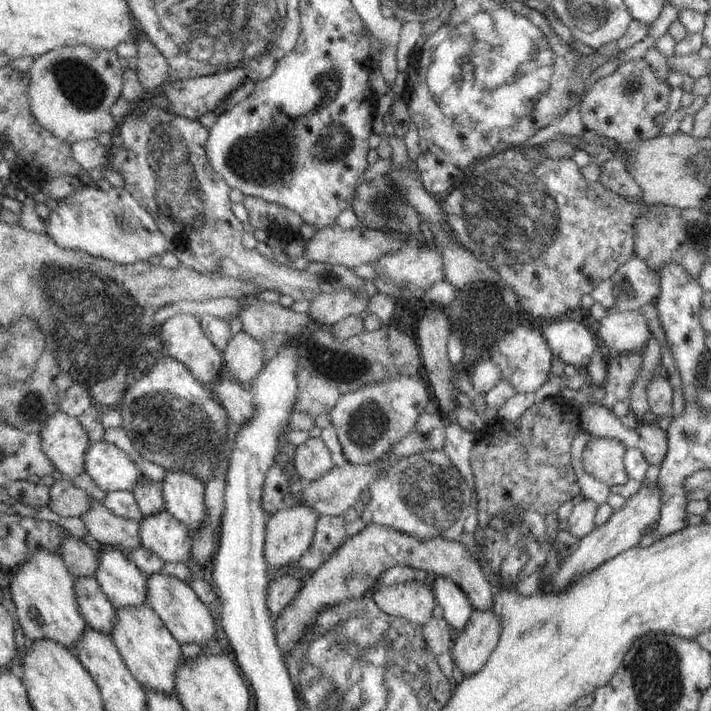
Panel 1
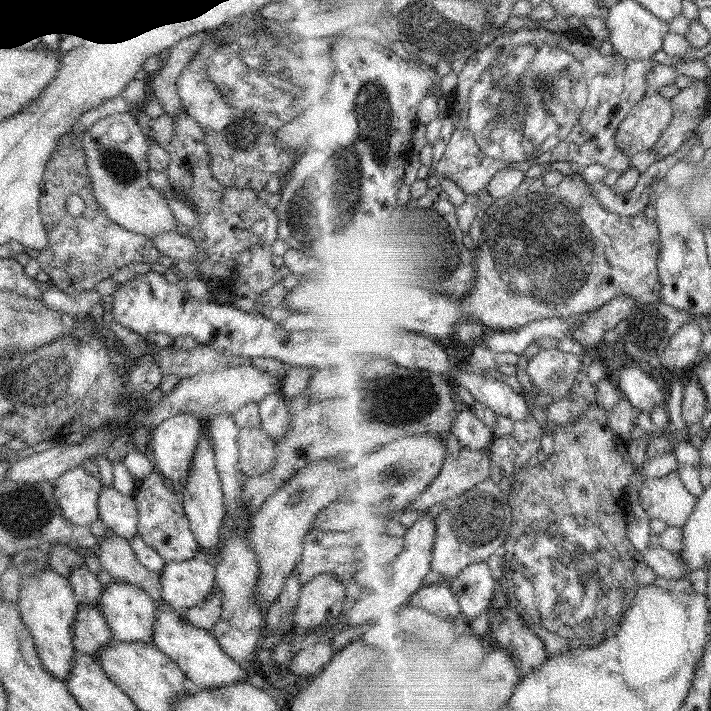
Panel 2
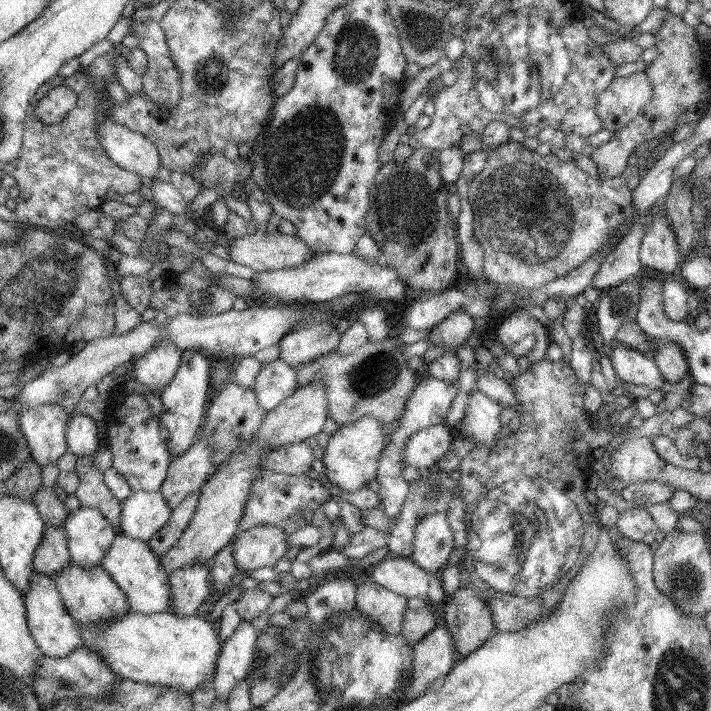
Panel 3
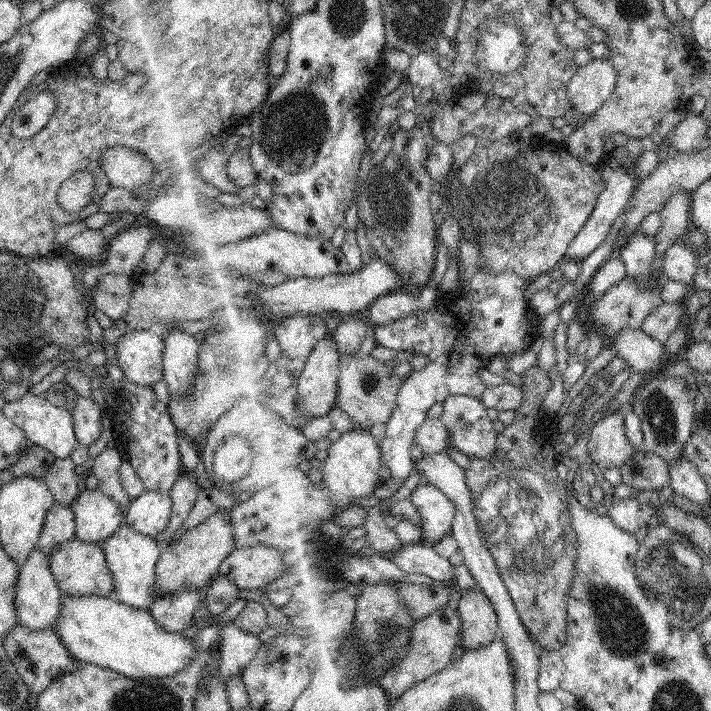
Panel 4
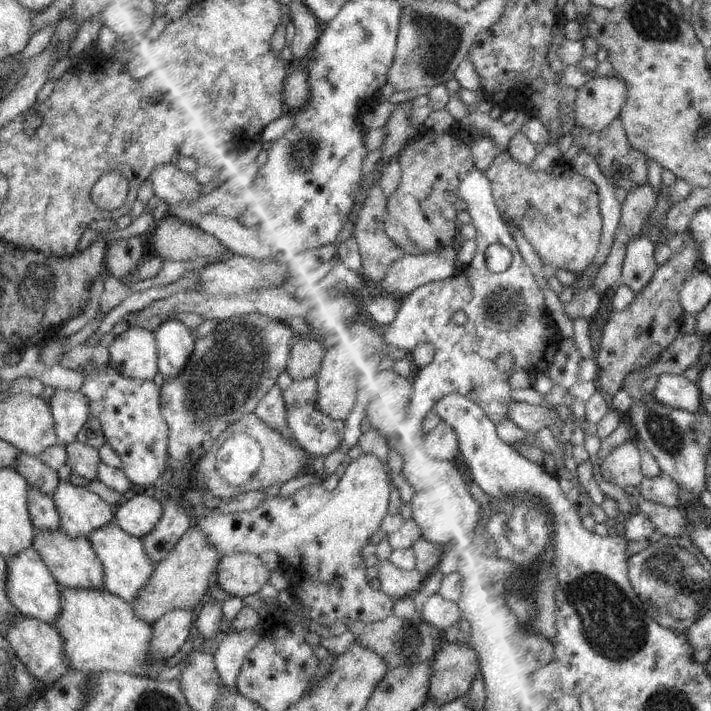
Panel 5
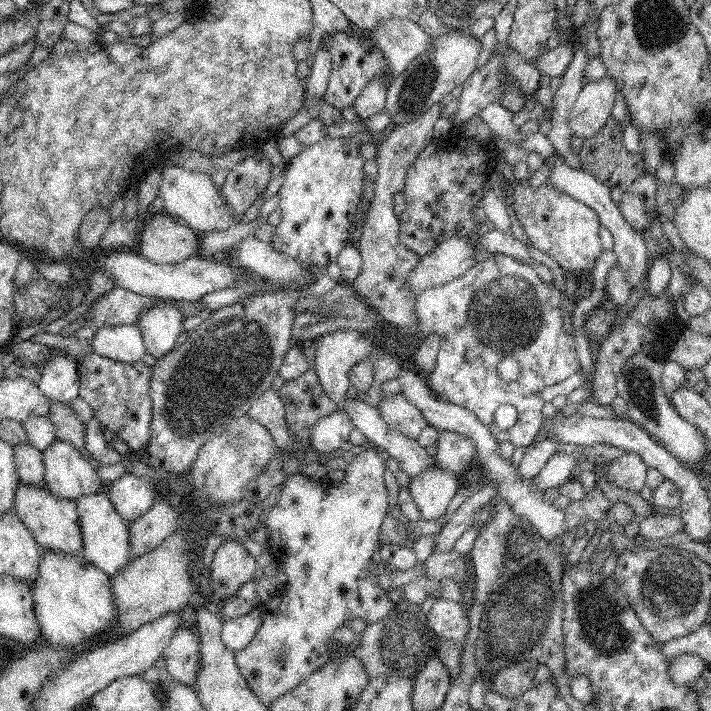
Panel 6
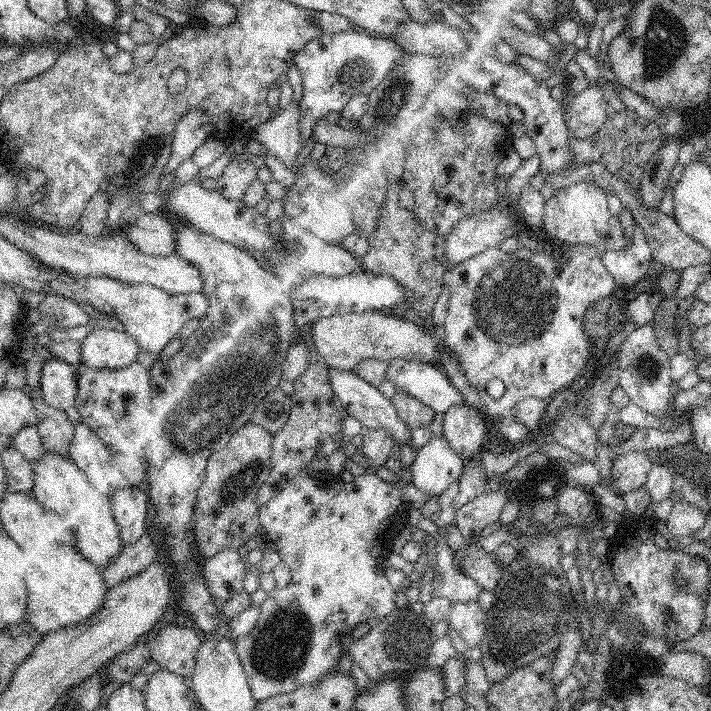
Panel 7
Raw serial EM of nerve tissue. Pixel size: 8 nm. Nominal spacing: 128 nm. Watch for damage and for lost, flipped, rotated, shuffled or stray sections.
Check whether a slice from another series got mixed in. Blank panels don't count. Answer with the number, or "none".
none

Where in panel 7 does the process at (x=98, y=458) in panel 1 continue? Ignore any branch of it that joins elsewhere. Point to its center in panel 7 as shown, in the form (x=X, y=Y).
(x=59, y=379)

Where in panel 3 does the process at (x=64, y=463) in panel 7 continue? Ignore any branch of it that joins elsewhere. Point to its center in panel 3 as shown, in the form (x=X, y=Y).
(x=90, y=535)

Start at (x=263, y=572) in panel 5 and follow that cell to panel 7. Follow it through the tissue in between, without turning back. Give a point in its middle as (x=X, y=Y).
(x=226, y=572)

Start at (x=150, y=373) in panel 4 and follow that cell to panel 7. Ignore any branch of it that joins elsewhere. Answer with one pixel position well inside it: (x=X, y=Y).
(x=103, y=349)

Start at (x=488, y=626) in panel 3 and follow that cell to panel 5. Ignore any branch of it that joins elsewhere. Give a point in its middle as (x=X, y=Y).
(x=455, y=667)

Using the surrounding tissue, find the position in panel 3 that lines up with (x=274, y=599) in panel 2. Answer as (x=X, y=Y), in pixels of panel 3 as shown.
(x=228, y=535)

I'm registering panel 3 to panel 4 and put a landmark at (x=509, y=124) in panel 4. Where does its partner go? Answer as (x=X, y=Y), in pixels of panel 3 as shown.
(x=530, y=141)

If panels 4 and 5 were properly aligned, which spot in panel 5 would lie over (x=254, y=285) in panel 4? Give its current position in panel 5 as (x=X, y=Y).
(x=258, y=310)

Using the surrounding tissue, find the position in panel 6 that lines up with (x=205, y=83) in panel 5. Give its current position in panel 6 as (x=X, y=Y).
(x=221, y=78)

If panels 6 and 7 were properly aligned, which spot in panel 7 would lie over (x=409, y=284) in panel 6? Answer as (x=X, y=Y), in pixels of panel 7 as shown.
(x=418, y=271)

